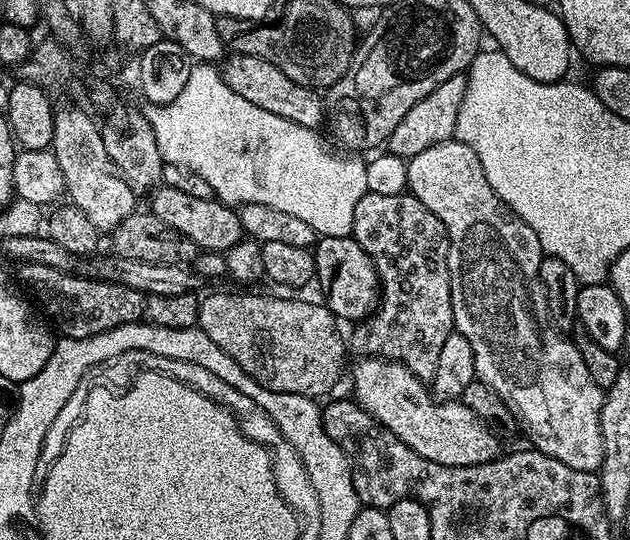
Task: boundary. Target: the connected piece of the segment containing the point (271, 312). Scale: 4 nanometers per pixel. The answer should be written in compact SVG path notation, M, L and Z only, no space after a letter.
M209 294L206 298L200 299L197 308L197 325L201 327L203 332L207 332L207 336L211 336L211 340L215 340L215 344L219 344L219 348L223 348L223 352L227 352L227 356L231 356L231 360L235 360L235 364L239 364L239 368L243 368L243 372L247 372L247 376L251 376L263 388L273 390L277 394L298 394L299 396L307 396L314 400L320 399L320 394L325 394L337 381L341 378L341 373L346 373L345 354L347 355L347 342L337 331L339 325L338 319L329 311L328 305L320 304L316 306L313 302L300 302L297 298L268 298L265 294Z

